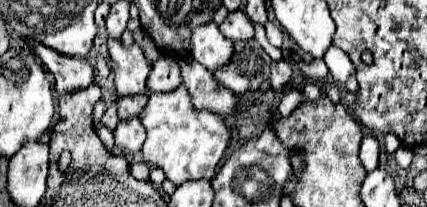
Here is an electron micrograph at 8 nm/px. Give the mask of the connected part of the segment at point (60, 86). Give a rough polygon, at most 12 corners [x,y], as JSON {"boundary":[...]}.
{"boundary":[[33,40],[31,46],[55,76],[57,94],[93,84],[85,58],[65,58]]}

